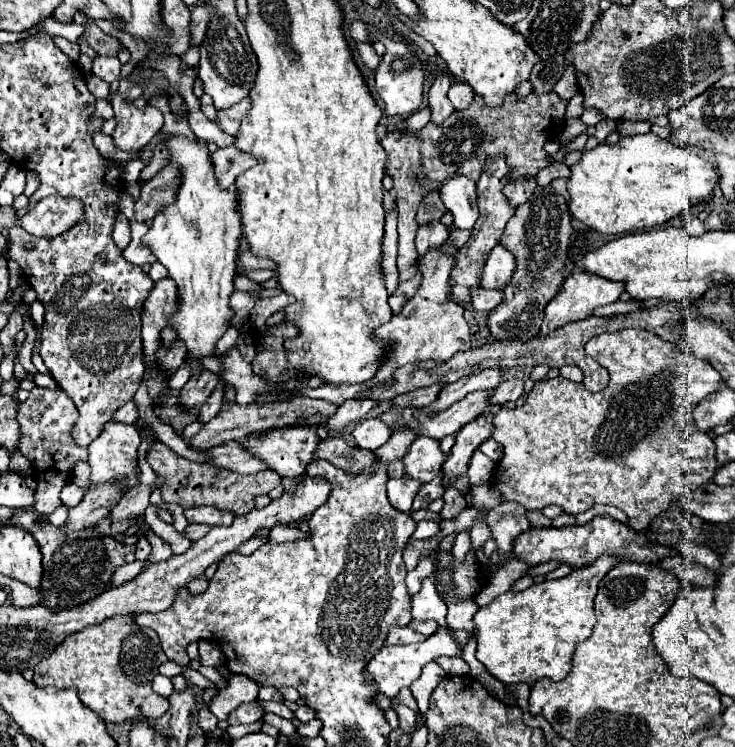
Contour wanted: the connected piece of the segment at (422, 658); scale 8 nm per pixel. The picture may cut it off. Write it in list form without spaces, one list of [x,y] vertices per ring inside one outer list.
[[[440,626],[432,636],[428,636],[420,644],[382,646],[366,666],[366,674],[368,674],[366,684],[376,684],[378,694],[384,694],[392,700],[402,688],[408,688],[420,676],[426,662],[432,662],[438,656],[462,656],[462,646],[456,642],[456,638],[448,626]]]

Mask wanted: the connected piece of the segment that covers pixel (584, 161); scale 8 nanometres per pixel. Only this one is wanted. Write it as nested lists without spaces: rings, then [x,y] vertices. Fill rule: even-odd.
[[[652,132],[638,136],[624,136],[616,144],[598,144],[592,150],[584,150],[580,160],[574,166],[570,166],[568,208],[576,220],[580,220],[584,226],[596,232],[628,234],[660,226],[666,220],[682,214],[688,206],[710,196],[716,180],[718,178],[712,164],[708,164],[704,158],[700,158],[698,154],[694,154],[684,146],[670,144],[668,140],[662,140]]]

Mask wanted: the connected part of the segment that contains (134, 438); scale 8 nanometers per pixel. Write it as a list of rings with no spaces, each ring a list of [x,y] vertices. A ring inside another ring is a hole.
[[[108,422],[108,426],[104,426],[102,434],[88,446],[88,464],[92,468],[90,474],[90,486],[98,486],[104,482],[128,482],[128,488],[134,488],[140,484],[140,476],[138,476],[138,460],[136,460],[136,452],[138,452],[138,444],[140,444],[140,436],[136,426],[128,426],[128,424],[120,424],[120,422]]]

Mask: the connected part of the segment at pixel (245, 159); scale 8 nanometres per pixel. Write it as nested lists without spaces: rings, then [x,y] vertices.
[[[236,144],[218,148],[212,154],[212,162],[220,186],[234,186],[240,172],[256,166],[256,158],[252,158],[252,154],[248,152],[236,150]]]

